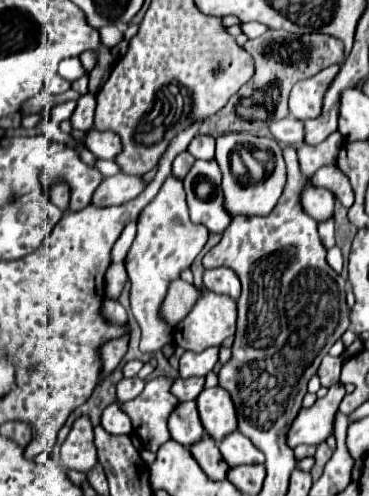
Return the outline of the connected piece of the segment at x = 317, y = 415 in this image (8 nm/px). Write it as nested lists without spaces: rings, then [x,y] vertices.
[[[334,384],[312,408],[300,410],[287,432],[287,444],[292,449],[300,444],[322,444],[334,432],[334,414],[344,394],[344,384]]]

